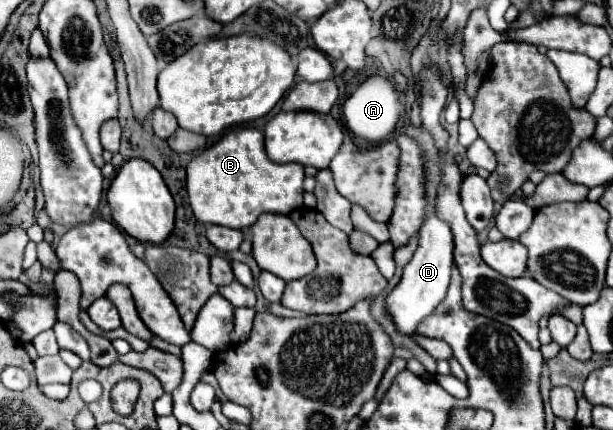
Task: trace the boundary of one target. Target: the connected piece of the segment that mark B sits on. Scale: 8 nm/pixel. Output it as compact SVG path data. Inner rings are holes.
M256 127L230 129L212 147L194 155L188 163L186 189L192 211L200 223L250 227L262 213L288 215L302 207L304 167L298 163L272 163L264 151L264 133Z

